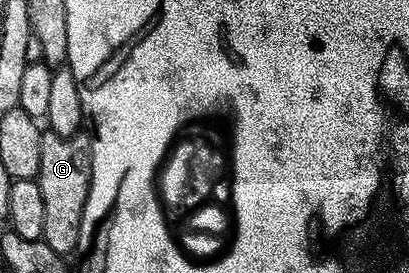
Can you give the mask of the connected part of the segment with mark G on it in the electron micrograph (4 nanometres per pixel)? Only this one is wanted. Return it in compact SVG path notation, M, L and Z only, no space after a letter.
M45 130L41 134L39 146L39 174L36 181L39 190L43 190L43 234L41 239L55 250L55 254L68 257L76 253L79 242L79 226L83 210L87 206L93 161L91 148L81 138L60 136Z

